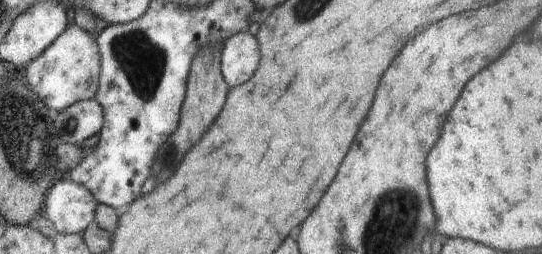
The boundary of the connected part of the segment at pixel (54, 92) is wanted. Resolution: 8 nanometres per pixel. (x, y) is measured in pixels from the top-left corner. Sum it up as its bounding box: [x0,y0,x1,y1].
[20,24,101,115]

